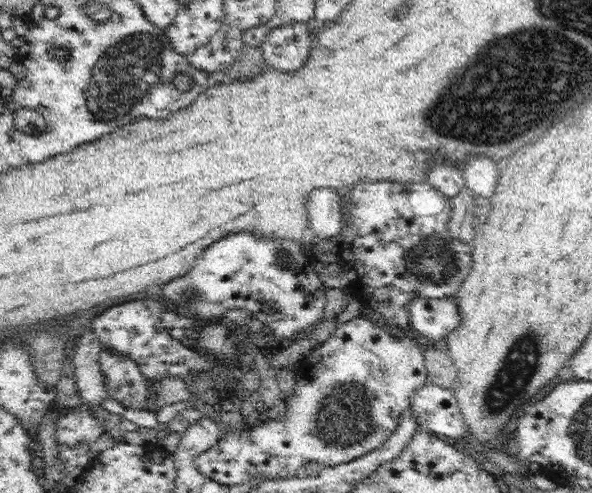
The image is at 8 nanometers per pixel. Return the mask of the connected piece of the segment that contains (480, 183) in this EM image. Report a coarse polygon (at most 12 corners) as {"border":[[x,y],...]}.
{"border":[[485,154],[470,155],[461,171],[473,195],[491,199],[497,165]]}

